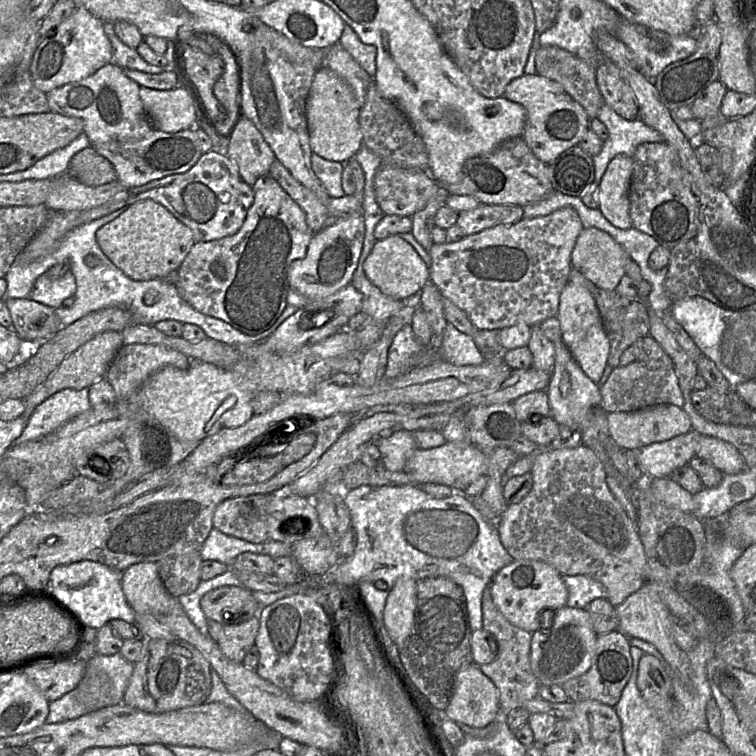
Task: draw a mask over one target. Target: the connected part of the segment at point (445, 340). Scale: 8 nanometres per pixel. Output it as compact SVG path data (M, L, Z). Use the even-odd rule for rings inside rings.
M450 323L442 338L440 357L455 366L480 365L485 361L474 339Z

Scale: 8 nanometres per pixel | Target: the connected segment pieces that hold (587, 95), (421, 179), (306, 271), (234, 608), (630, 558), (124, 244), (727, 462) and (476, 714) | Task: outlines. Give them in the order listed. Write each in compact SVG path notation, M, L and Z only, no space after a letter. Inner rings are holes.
M541 45L536 53L535 64L538 75L560 84L565 92L584 108L590 119L596 118L605 104L596 81L596 66L557 46L542 47Z
M384 165L374 177L375 197L387 215L412 217L442 192L425 170Z
M363 212L338 217L312 237L306 256L291 263L288 270L289 289L307 301L330 296L350 284L358 266L365 236Z
M221 586L208 591L200 600L207 619L221 625L235 625L258 616L260 606L252 591L239 586Z
M582 444L576 448L564 448L551 450L537 456L530 471L533 479L533 486L520 502L507 505L501 518L499 518L498 532L500 541L513 560L537 560L549 564L561 575L585 575L600 582L606 589L607 599L617 607L628 596L637 591L648 580L648 564L644 546L638 534L635 522L628 516L620 502L614 497L607 484L607 473L604 465L595 455L594 451Z
M150 199L128 206L120 216L97 231L96 240L106 257L134 280L173 275L195 244L190 228L163 205Z
M701 435L696 455L709 461L724 475L737 474L746 468L745 461L735 446L713 436Z
M471 663L456 675L444 717L458 725L484 728L500 713L499 693L494 683Z

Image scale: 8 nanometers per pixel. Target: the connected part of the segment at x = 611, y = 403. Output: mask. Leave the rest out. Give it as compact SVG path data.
M637 360L626 366L614 368L600 388L600 396L601 407L606 413L630 412L658 404L673 404L682 408L685 403L673 367L654 370Z

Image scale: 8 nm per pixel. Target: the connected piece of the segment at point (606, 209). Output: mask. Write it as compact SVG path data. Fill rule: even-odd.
M619 154L608 164L599 184L599 210L615 227L633 227L629 189L634 171L633 157Z

